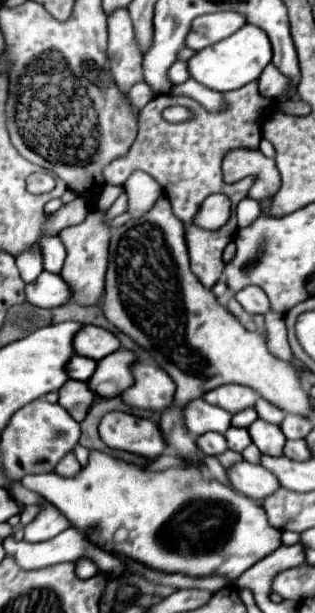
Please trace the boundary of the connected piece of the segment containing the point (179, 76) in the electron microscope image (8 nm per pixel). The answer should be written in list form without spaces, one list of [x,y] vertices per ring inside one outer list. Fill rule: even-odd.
[[[177,60],[171,70],[169,70],[169,78],[173,84],[183,84],[185,80],[189,80],[189,70],[187,70],[187,62],[185,60]]]

